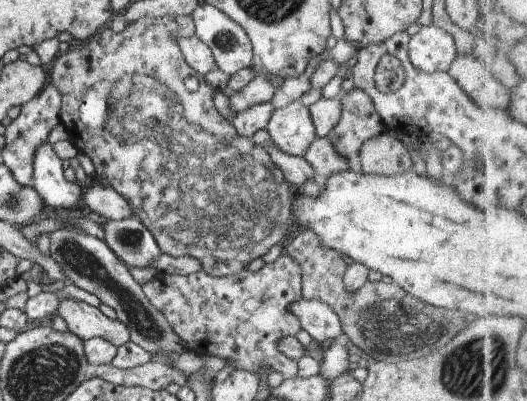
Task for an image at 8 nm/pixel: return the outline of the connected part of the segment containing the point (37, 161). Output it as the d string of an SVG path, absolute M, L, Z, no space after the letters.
M41 143L34 150L32 161L32 188L46 205L54 209L86 211L80 199L81 184L64 179L61 161L50 144Z

